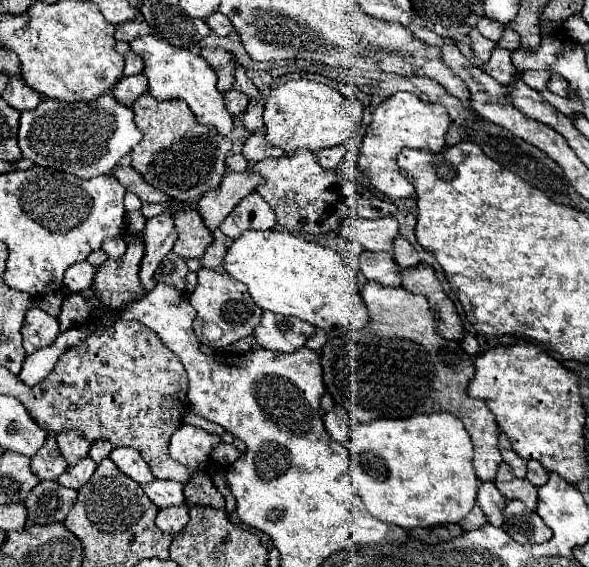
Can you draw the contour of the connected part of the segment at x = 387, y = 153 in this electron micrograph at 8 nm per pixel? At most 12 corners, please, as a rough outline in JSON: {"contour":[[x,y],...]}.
{"contour":[[398,92],[376,106],[360,170],[390,198],[414,196],[402,148],[442,150],[440,102]]}

